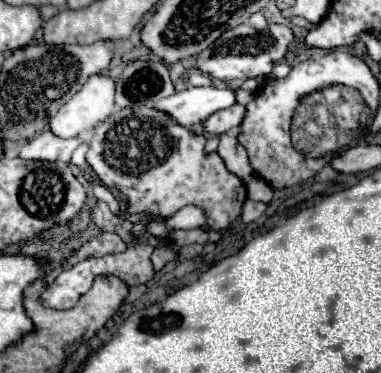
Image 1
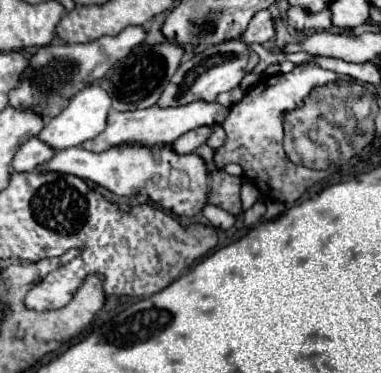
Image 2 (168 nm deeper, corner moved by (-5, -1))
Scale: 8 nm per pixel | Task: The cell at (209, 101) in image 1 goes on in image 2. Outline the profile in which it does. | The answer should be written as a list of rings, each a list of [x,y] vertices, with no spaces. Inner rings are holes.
[[[191,101],[187,105],[177,105],[177,107],[147,107],[147,109],[137,109],[137,111],[111,111],[107,117],[107,127],[105,131],[101,131],[97,137],[81,143],[81,149],[87,151],[105,151],[109,147],[115,145],[123,145],[123,143],[135,143],[141,141],[143,145],[163,145],[163,143],[173,143],[175,139],[179,139],[181,135],[185,135],[191,129],[197,129],[201,125],[215,125],[215,123],[223,123],[225,117],[229,115],[229,107],[215,103],[215,101]]]

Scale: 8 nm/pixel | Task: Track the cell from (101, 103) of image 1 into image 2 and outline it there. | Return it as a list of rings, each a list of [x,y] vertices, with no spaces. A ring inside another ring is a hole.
[[[85,85],[57,117],[53,117],[51,121],[45,123],[45,127],[41,129],[41,133],[37,137],[41,141],[45,141],[47,145],[51,145],[53,149],[69,149],[69,147],[81,145],[83,141],[97,137],[103,131],[109,109],[111,109],[109,93],[99,85]]]

